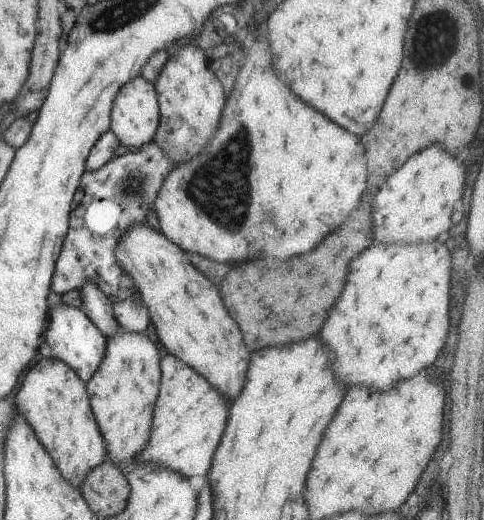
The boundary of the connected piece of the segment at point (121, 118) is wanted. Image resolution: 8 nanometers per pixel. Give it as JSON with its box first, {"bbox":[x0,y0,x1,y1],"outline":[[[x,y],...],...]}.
{"bbox":[110,74,158,150],"outline":[[[139,74],[119,87],[110,110],[110,129],[120,144],[131,150],[146,145],[158,128],[158,118],[158,100],[152,82]]]}

